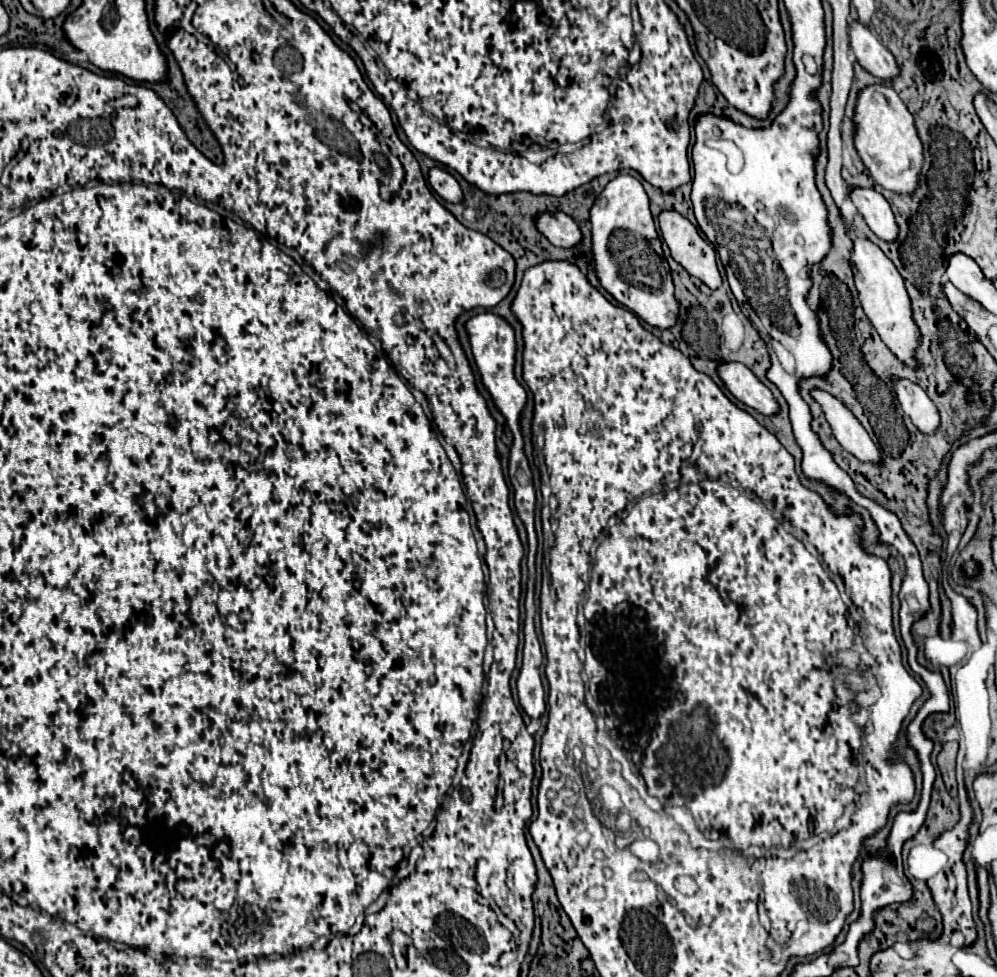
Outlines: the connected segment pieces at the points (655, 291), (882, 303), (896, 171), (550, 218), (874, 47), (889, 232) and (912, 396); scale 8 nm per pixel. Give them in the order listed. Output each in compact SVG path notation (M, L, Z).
M619 174L595 200L589 220L593 224L595 270L601 286L643 322L657 326L659 330L673 328L679 318L679 304L657 226L649 210L649 196L641 182L629 174Z
M865 238L855 240L851 264L853 264L853 270L855 270L855 288L859 292L859 300L861 300L861 306L865 310L867 318L871 320L871 324L875 326L877 334L887 344L887 348L905 366L917 370L919 362L915 358L915 352L921 346L921 332L919 332L919 326L913 320L911 300L909 300L907 290L905 290L903 276L897 272L895 264L881 252L881 248L875 246L873 242L865 240Z
M887 84L865 88L857 98L855 122L855 148L869 168L873 180L885 190L897 192L901 196L913 194L919 186L919 174L923 168L923 144L919 140L913 114L907 110L897 92Z
M563 212L541 214L537 218L537 228L553 246L559 248L577 248L583 240L579 224Z
M851 20L849 22L849 38L851 38L851 50L857 58L857 62L875 78L881 78L885 82L899 76L899 64L895 56L881 44L877 34L863 24Z
M857 188L851 192L851 200L877 238L881 238L885 242L899 240L899 226L895 222L893 210L879 192L875 192L871 188L869 190Z
M897 380L895 386L897 386L897 398L903 412L923 434L933 436L941 426L941 418L937 406L931 402L925 390L909 380Z

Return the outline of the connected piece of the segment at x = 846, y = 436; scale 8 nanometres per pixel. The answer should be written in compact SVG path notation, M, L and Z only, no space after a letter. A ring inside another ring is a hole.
M813 390L811 394L821 404L837 442L847 452L851 452L857 460L881 464L881 450L869 438L869 434L859 424L859 420L853 416L853 412L849 412L837 398L833 398L831 394L823 390Z

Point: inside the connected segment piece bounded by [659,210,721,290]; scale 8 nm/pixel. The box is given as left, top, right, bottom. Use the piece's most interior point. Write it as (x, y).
(688, 248)

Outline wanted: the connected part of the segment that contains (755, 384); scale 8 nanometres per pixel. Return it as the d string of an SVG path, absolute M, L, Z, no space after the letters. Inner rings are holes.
M723 362L719 364L719 376L727 390L745 406L755 408L763 416L779 414L781 408L773 398L773 392L749 368L745 368L745 364Z

